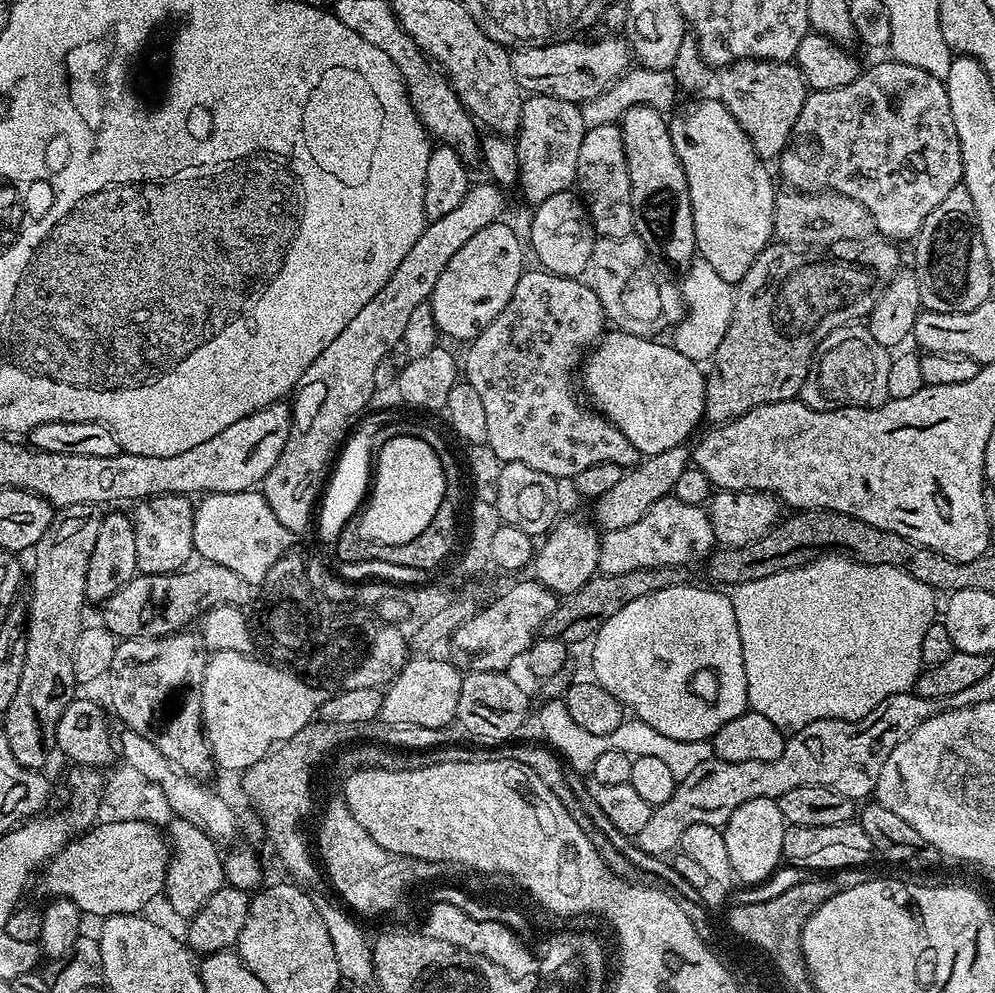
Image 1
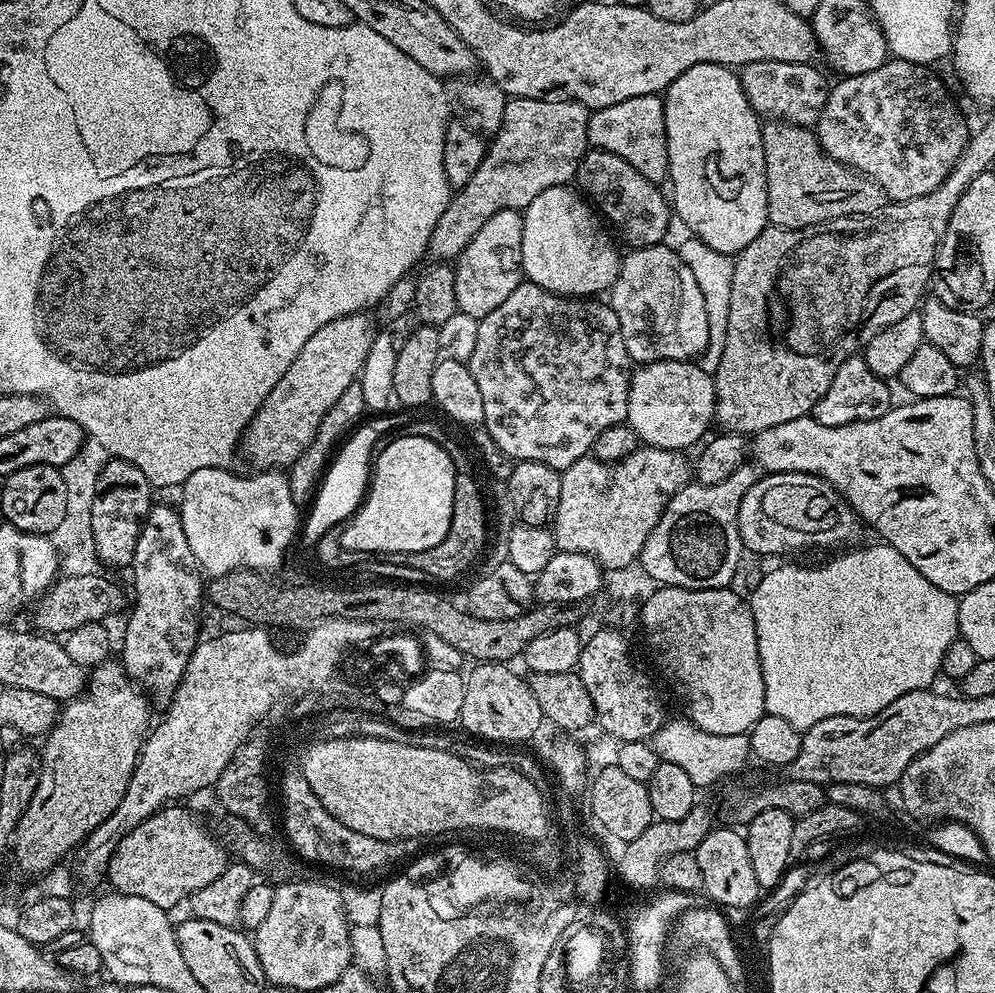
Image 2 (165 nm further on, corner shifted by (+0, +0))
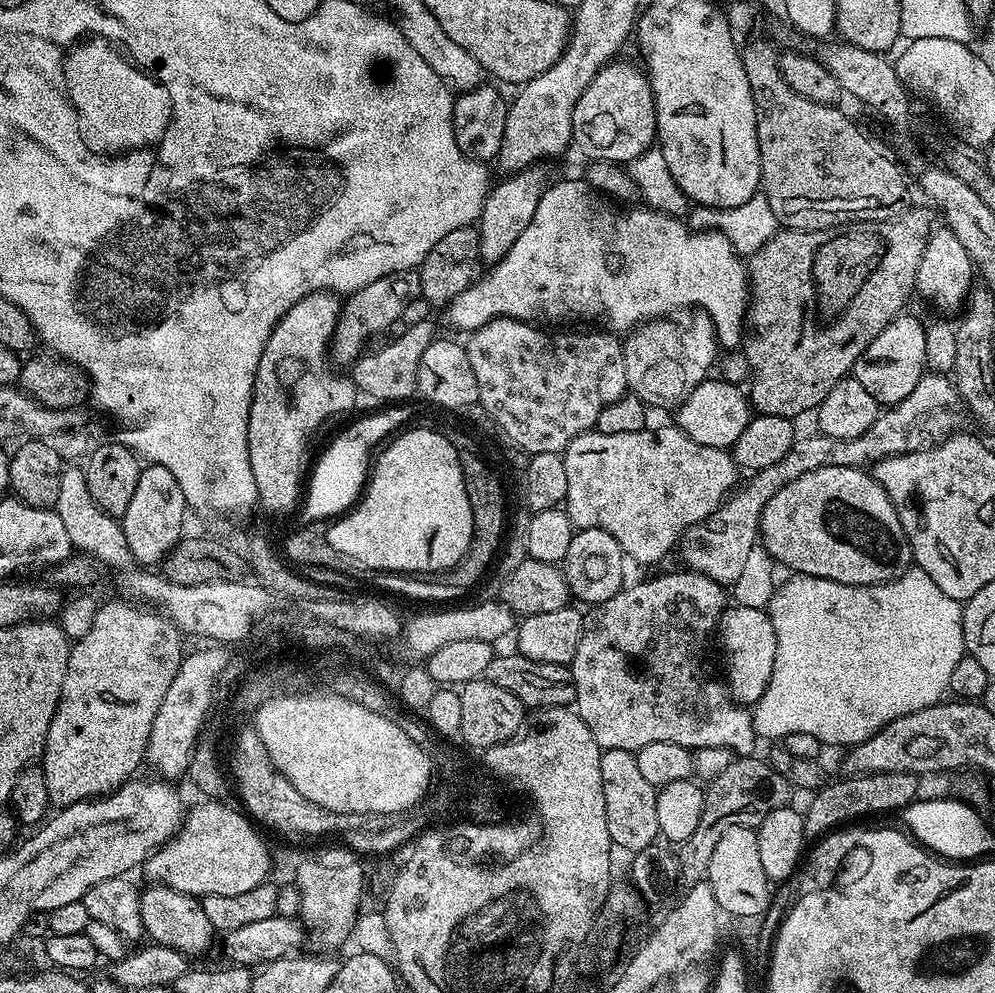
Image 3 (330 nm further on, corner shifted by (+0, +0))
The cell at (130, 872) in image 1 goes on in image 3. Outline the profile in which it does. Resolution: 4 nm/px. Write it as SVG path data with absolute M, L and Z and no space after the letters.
M200 802L196 809L184 817L183 825L171 840L157 848L142 865L142 872L149 876L152 884L165 884L182 894L197 898L214 894L242 894L254 890L254 886L265 883L273 871L274 856L268 853L268 844L256 833L257 825L243 811L235 812L224 802Z

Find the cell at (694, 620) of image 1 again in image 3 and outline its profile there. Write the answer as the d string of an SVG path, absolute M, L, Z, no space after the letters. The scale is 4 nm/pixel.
M735 605L724 609L720 618L718 640L724 647L724 656L728 659L726 683L737 704L754 706L762 698L770 682L776 657L776 635L774 626L765 609L750 609L749 606Z

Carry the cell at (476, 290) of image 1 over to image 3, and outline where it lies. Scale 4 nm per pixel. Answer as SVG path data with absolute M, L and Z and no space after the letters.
M543 167L524 168L521 172L507 175L501 184L493 183L488 190L488 197L478 221L480 229L480 259L485 265L497 264L505 254L518 242L522 230L530 226L530 218L538 210L543 194L550 185L550 179L543 172Z

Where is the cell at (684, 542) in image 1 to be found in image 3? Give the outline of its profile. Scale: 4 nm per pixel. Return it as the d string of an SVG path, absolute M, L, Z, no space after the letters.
M926 374L903 402L881 411L874 426L858 438L801 435L794 442L790 454L786 454L778 466L766 466L766 470L755 473L749 479L752 481L744 489L741 487L733 491L719 510L684 531L678 545L678 556L683 567L719 584L732 586L745 568L751 548L758 544L762 510L772 495L782 490L782 486L822 466L864 468L875 465L876 461L884 460L887 456L901 456L933 448L965 427L964 416L966 420L966 405L955 383L944 374Z

